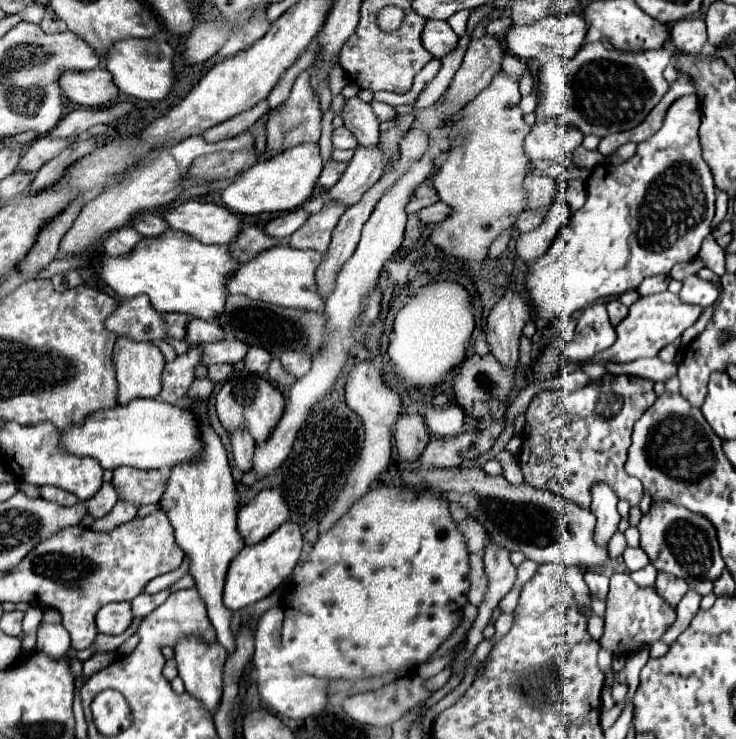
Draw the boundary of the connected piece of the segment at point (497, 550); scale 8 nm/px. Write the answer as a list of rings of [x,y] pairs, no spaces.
[[[490,543],[484,553],[484,571],[488,577],[488,591],[484,597],[484,603],[478,607],[478,617],[472,623],[472,629],[466,637],[466,649],[455,659],[453,673],[458,673],[464,668],[467,660],[474,653],[477,645],[484,639],[482,629],[486,623],[490,623],[490,615],[500,603],[504,595],[508,595],[516,581],[516,567],[510,563],[510,551]]]

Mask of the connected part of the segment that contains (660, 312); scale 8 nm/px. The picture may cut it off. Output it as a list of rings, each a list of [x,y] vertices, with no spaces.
[[[670,291],[640,297],[630,307],[628,317],[616,327],[616,333],[618,333],[616,343],[606,351],[602,351],[600,355],[596,355],[594,359],[590,359],[590,363],[602,363],[606,359],[626,363],[640,357],[656,357],[662,347],[674,343],[684,329],[692,327],[700,315],[702,315],[702,307],[694,307],[692,303],[682,303],[682,299],[678,299],[678,295]]]

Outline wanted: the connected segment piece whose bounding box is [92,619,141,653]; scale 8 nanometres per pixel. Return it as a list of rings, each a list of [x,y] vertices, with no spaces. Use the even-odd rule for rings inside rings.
[[[134,619],[128,629],[118,636],[98,634],[92,644],[95,649],[95,653],[116,651],[123,642],[125,642],[128,638],[137,632],[140,623],[140,619]]]

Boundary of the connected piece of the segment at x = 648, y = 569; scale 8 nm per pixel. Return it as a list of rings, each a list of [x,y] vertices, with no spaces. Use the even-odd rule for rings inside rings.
[[[646,565],[646,567],[642,567],[642,569],[638,569],[638,571],[632,571],[632,573],[630,573],[630,577],[632,577],[640,587],[654,585],[656,575],[658,575],[658,571],[656,571],[652,565]]]

